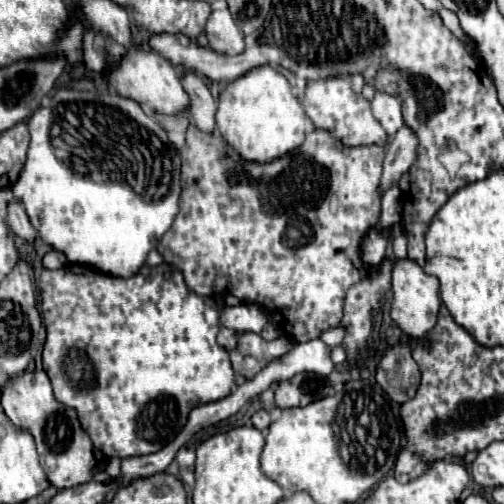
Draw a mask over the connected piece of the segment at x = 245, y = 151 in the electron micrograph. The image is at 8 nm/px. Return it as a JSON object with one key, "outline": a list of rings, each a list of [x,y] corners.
{"outline":[[[270,64],[252,68],[220,92],[216,124],[224,140],[244,160],[254,162],[276,160],[298,148],[306,136],[306,112],[292,94],[290,82]]]}

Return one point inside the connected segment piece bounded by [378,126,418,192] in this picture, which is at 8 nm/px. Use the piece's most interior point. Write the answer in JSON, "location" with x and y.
{"location":[401,152]}

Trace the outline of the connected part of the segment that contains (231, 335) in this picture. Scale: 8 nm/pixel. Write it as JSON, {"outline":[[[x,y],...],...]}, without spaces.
{"outline":[[[222,328],[218,332],[218,344],[222,348],[226,348],[228,352],[232,352],[236,348],[236,342],[238,342],[238,332],[236,330],[230,330],[230,328]]]}

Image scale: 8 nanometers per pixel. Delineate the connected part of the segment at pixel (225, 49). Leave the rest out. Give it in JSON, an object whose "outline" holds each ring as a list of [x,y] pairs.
{"outline":[[[212,10],[208,22],[206,22],[206,38],[212,50],[222,54],[240,54],[244,50],[244,34],[234,24],[230,12],[224,10]]]}

